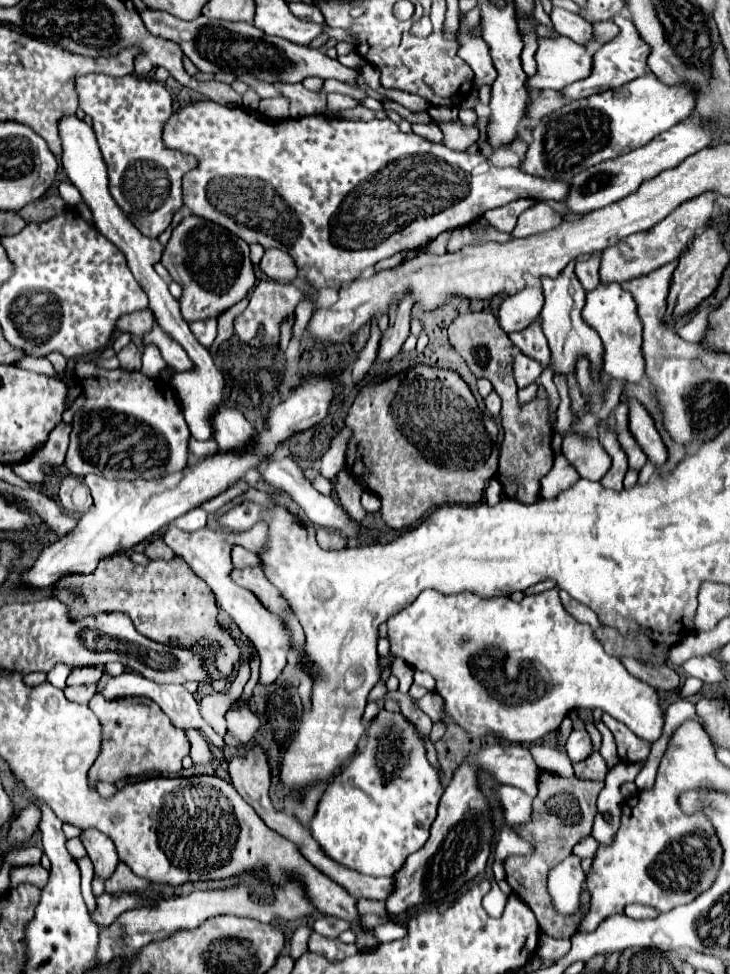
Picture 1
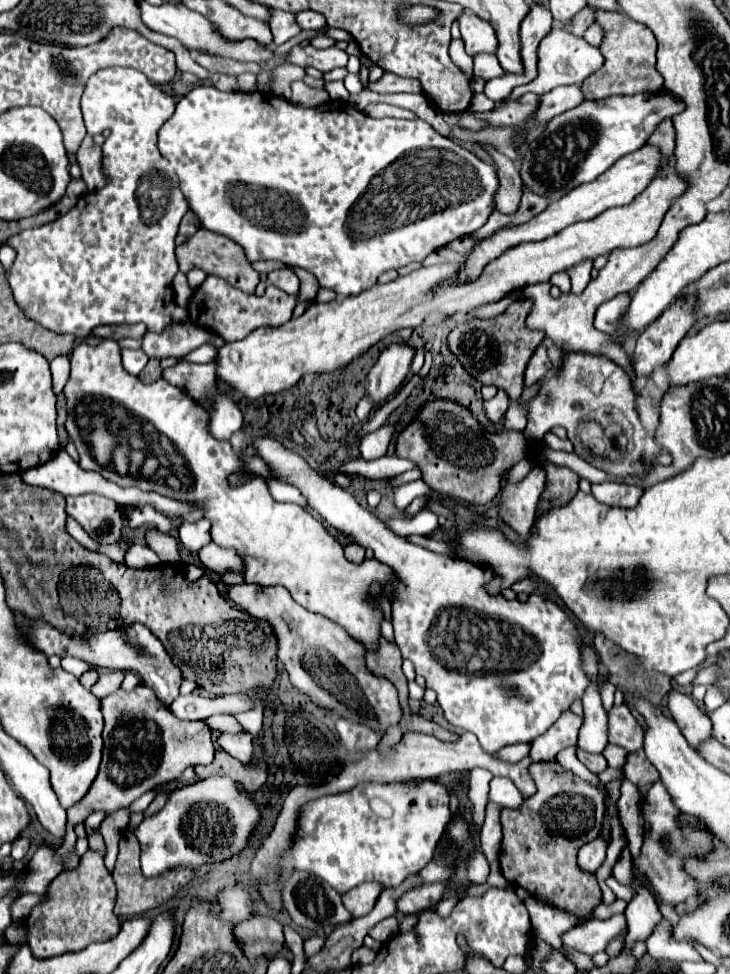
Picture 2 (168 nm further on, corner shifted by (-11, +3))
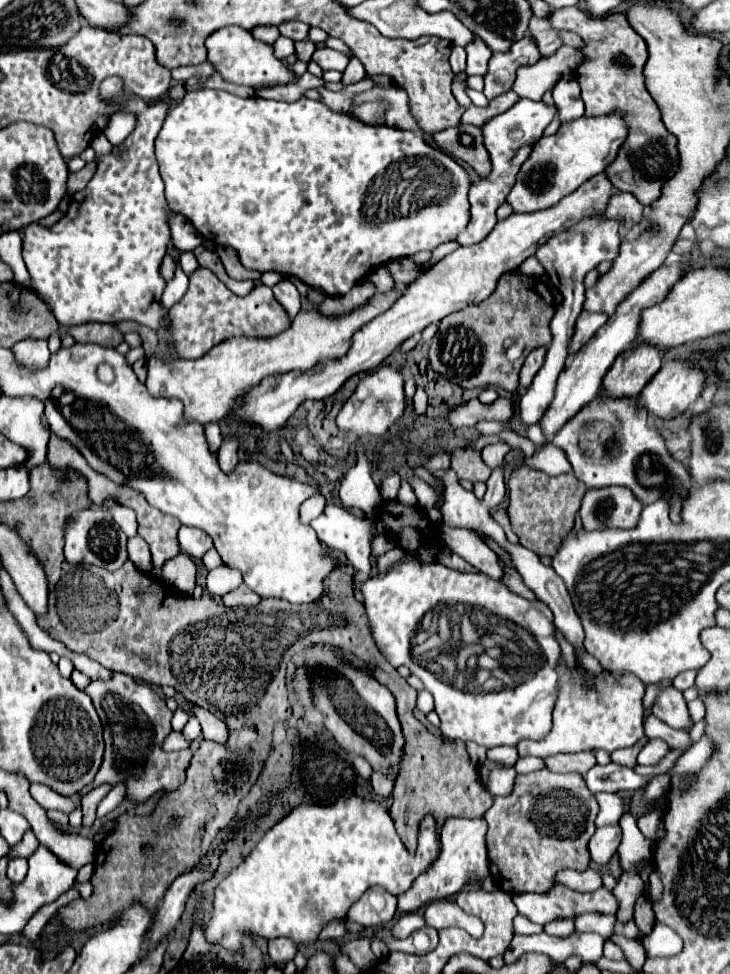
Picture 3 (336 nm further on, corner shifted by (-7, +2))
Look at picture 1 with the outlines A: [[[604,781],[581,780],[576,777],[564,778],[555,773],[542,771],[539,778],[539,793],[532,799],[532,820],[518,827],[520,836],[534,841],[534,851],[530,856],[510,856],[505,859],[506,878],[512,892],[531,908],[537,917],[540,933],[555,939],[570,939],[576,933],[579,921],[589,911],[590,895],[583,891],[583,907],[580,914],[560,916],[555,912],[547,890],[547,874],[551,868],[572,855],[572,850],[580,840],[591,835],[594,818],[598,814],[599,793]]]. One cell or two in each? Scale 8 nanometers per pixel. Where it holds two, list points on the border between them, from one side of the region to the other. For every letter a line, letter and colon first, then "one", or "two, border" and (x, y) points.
A: one

